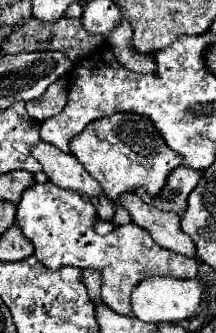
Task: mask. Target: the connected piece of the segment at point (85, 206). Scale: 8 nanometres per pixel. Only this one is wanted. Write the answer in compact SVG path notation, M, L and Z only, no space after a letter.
M34 183L24 191L16 223L20 225L22 233L32 241L34 255L40 263L60 269L64 265L80 267L80 269L98 269L102 271L102 301L112 307L120 315L134 317L130 309L130 293L132 289L146 277L164 275L164 277L178 277L188 279L196 277L198 273L198 259L174 253L170 249L162 249L156 245L146 229L140 229L134 223L116 227L110 235L100 237L92 231L96 221L96 211L90 201L84 201L76 191L60 189L54 183Z

